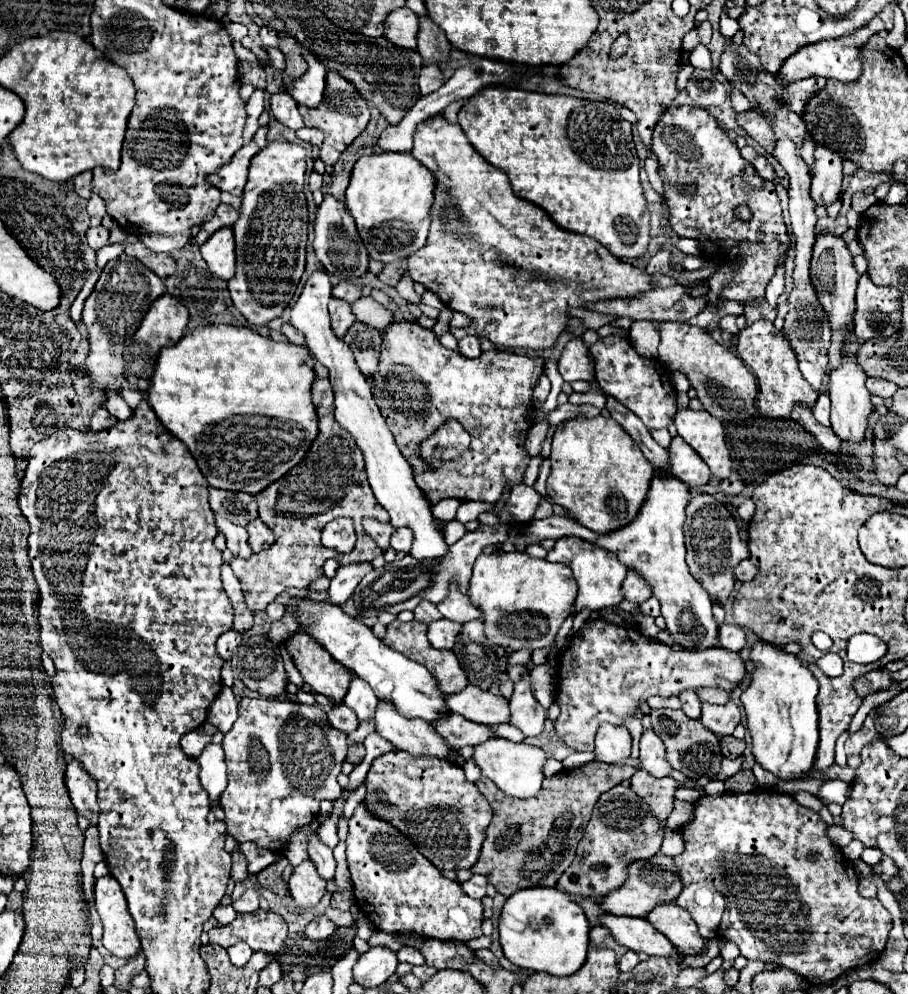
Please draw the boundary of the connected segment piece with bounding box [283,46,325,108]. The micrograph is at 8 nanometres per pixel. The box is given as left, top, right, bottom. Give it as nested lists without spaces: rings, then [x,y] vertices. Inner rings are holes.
[[[302,46],[302,55],[308,63],[307,72],[299,80],[295,80],[293,84],[285,86],[283,90],[287,94],[291,94],[297,104],[303,104],[303,106],[313,108],[323,98],[323,90],[325,90],[325,68],[304,46]]]

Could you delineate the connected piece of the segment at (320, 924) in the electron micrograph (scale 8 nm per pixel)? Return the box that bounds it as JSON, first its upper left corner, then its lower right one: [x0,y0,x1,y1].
[305,916,335,940]

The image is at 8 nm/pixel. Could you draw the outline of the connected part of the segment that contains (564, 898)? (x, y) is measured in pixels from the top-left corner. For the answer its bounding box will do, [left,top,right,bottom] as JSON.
[499,888,589,976]

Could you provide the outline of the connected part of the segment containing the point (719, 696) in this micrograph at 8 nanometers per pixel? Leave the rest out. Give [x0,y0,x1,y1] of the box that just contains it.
[697,688,729,704]

